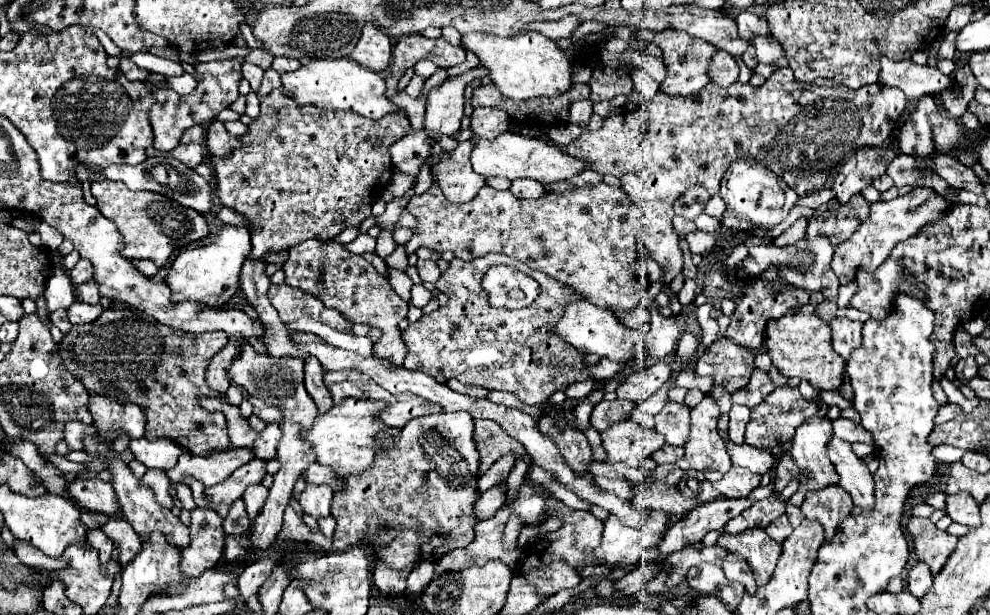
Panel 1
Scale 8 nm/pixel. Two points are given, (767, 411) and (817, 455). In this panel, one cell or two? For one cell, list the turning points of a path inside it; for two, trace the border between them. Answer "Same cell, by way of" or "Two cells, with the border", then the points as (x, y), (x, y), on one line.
Two cells, with the border (792, 441), (799, 425), (802, 425), (805, 419), (812, 417), (812, 414), (817, 412), (816, 404), (809, 400), (804, 400), (798, 387)

